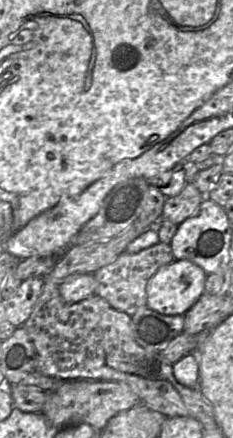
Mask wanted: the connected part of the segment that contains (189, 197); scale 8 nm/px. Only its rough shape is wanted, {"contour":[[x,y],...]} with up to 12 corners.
{"contour":[[189,180],[166,199],[160,220],[181,224],[205,196]]}

